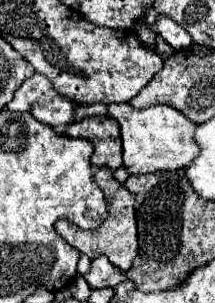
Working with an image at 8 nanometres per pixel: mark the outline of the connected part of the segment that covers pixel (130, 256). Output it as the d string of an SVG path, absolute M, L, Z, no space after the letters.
M97 169L95 173L95 179L97 179L97 185L103 189L105 193L105 199L107 199L107 211L109 211L109 217L97 227L97 229L91 229L91 231L85 231L81 227L75 227L71 225L71 221L67 219L61 219L55 223L55 229L57 233L61 233L61 237L71 245L75 247L77 251L85 253L89 259L95 259L97 255L107 255L109 261L119 267L121 271L127 271L131 267L131 261L137 257L137 251L139 251L139 243L137 243L137 225L135 225L135 197L133 193L129 193L115 177L113 177L113 171L111 169Z

